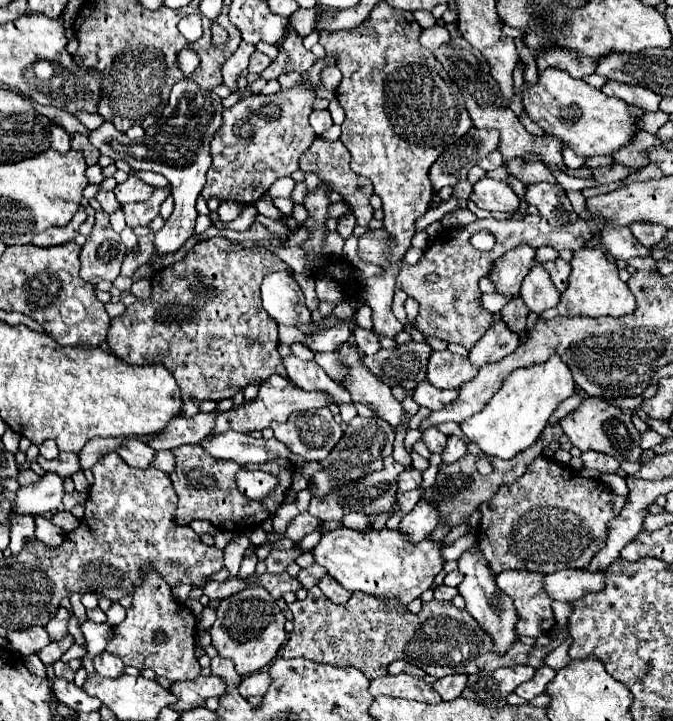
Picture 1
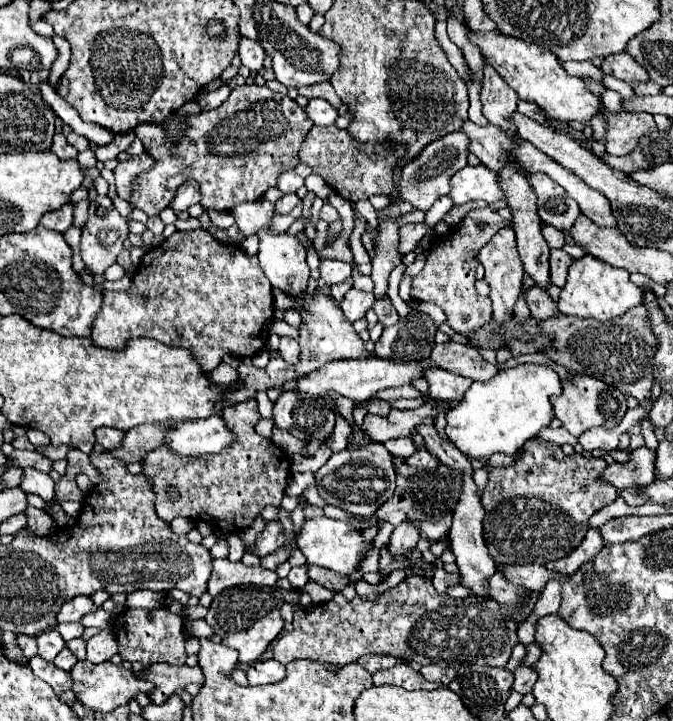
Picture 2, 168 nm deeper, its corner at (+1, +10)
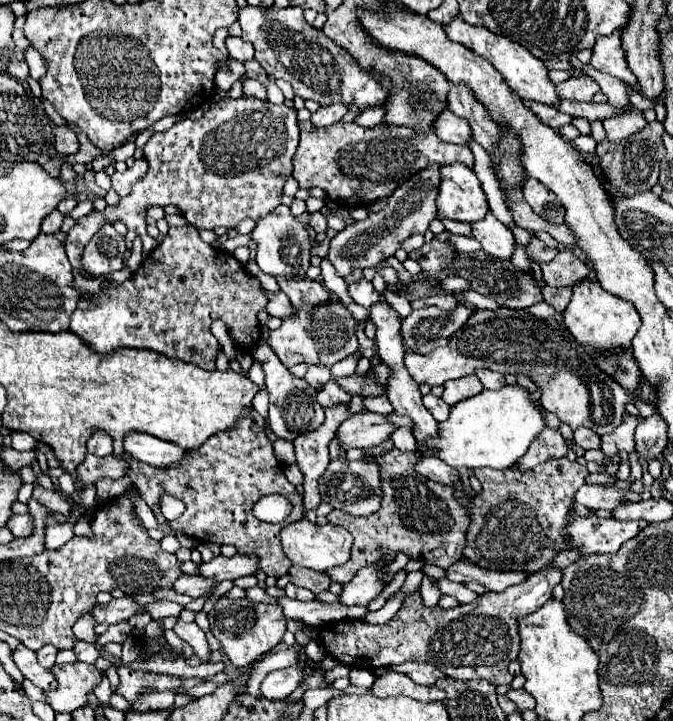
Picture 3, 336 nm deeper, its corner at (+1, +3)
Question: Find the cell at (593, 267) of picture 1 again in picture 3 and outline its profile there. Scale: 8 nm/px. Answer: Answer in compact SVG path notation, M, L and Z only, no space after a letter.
M580 280L578 284L572 286L572 300L564 312L564 326L570 330L570 334L580 342L586 344L594 350L612 350L612 348L630 348L630 340L634 338L634 334L640 328L640 316L636 312L636 308L628 302L628 300L620 300L618 296L606 292L604 288L600 288L598 280Z

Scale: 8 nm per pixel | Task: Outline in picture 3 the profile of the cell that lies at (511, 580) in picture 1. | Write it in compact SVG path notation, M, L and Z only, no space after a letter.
M440 578L438 580L438 586L442 590L442 594L448 594L448 596L454 596L460 604L466 604L466 602L474 602L478 600L478 592L472 592L468 590L464 584L456 584L456 582L450 582L448 578Z

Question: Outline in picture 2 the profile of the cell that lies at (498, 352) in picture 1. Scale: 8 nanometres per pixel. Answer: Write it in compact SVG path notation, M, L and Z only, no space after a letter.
M502 227L502 229L478 251L478 257L480 257L480 263L482 263L484 269L486 269L484 281L490 285L490 299L492 299L492 309L494 309L492 319L494 319L496 323L508 321L508 319L512 317L512 311L514 311L518 293L520 293L520 289L522 289L522 275L524 275L522 261L520 261L518 251L516 251L516 241L514 241L514 231L512 231L512 227Z

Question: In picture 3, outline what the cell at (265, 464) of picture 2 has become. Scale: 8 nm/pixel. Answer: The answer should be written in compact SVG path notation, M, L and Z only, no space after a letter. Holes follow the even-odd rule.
M250 408L250 416L244 416L234 424L230 432L218 432L218 436L210 436L202 448L188 452L180 462L158 468L150 464L142 464L140 460L130 462L128 476L134 482L134 488L140 492L144 502L152 508L158 524L162 526L166 518L160 514L160 494L170 492L184 500L184 514L170 522L172 530L180 530L190 538L214 544L234 544L240 554L258 554L260 568L268 576L284 576L290 570L290 562L282 552L280 532L286 524L292 524L302 518L302 494L286 480L284 466L276 460L272 452L272 444L264 434L264 418ZM268 494L282 494L292 502L292 512L282 524L260 522L252 514L252 506L256 500Z

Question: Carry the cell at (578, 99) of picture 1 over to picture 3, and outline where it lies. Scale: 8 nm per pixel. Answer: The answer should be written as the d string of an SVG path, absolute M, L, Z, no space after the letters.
M456 16L444 30L446 30L446 34L448 34L450 40L464 44L464 46L470 48L474 54L478 54L478 56L482 56L484 60L488 60L488 62L506 78L506 82L510 84L510 88L514 88L524 100L542 102L542 104L546 104L546 106L558 104L560 96L558 96L558 92L556 92L556 84L554 84L554 82L550 80L550 76L548 76L546 64L544 64L540 58L536 58L530 50L522 48L520 44L514 44L512 40L506 40L504 36L496 36L496 34L492 34L492 32L486 30L486 28L470 26L470 24L462 22L460 16Z

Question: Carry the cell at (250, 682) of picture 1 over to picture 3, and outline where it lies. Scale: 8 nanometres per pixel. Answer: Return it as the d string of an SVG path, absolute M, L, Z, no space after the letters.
M290 666L284 670L274 670L262 680L260 692L266 698L284 700L286 696L290 696L298 688L300 680L302 680L302 666Z

